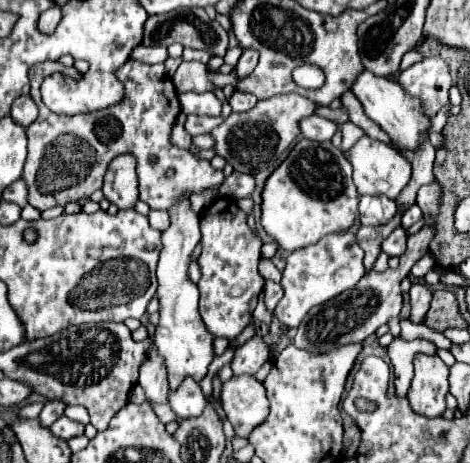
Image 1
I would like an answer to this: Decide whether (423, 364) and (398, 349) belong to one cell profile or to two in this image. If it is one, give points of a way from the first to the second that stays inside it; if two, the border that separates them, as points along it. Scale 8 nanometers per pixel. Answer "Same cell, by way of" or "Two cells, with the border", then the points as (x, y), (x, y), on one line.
Two cells, with the border (407, 396), (413, 379), (414, 357), (419, 354), (437, 355)

